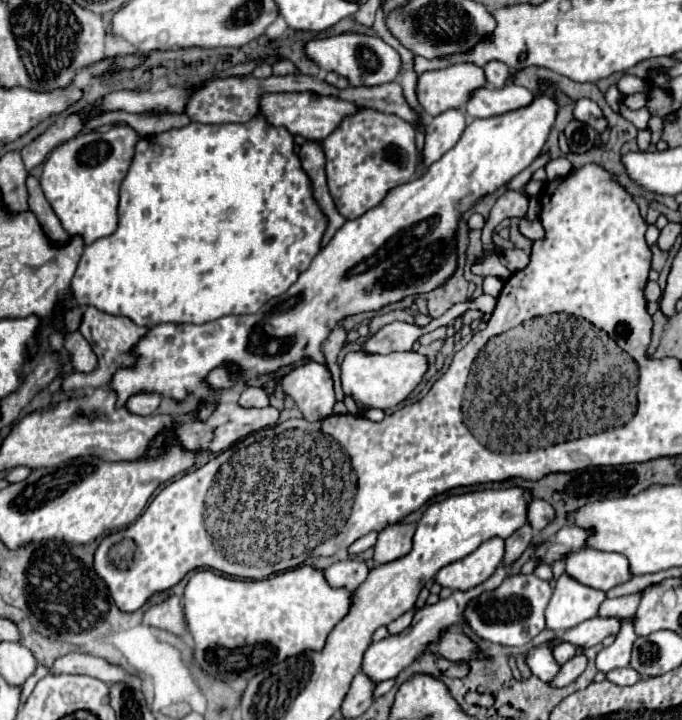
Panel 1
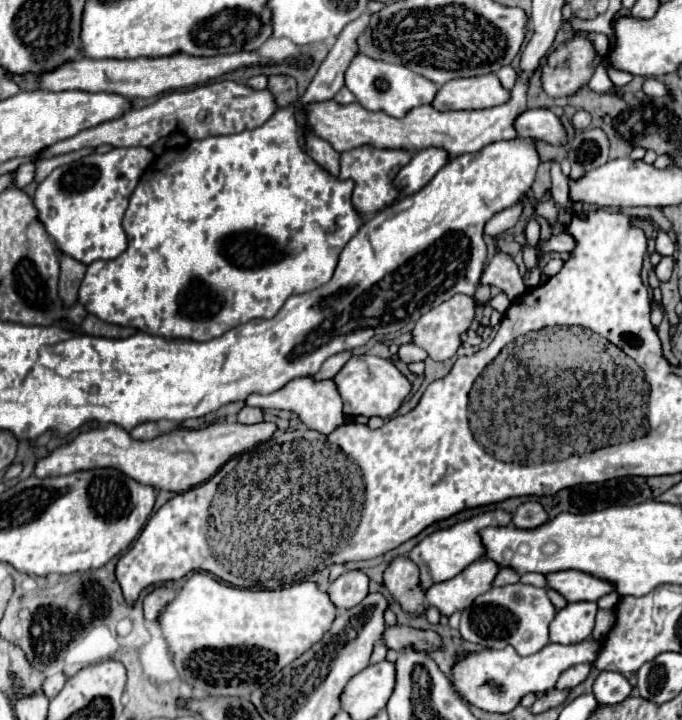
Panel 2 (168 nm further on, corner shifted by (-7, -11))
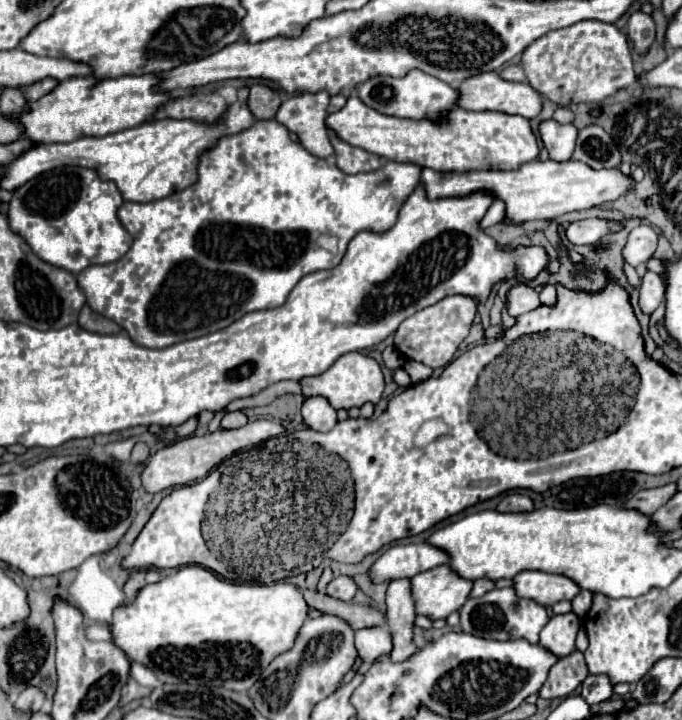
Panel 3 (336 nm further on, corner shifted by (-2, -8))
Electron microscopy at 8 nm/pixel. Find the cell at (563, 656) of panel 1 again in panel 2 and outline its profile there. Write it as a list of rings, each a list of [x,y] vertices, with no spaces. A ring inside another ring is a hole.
[[[577,664],[577,666],[571,666],[569,670],[565,670],[561,676],[559,676],[559,682],[557,682],[557,690],[571,690],[575,686],[579,686],[591,672],[591,666],[589,664]]]

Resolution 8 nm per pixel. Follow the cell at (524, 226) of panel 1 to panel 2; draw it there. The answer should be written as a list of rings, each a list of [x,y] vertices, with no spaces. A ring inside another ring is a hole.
[[[563,232],[559,236],[553,236],[551,240],[543,242],[543,250],[555,250],[555,252],[571,252],[575,248],[575,238],[569,232]]]

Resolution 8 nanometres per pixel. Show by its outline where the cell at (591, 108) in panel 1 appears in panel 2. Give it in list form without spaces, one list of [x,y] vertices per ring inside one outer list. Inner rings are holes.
[[[579,110],[579,112],[575,112],[575,116],[571,118],[571,122],[573,122],[575,130],[585,130],[591,124],[591,114],[585,112],[585,110]]]

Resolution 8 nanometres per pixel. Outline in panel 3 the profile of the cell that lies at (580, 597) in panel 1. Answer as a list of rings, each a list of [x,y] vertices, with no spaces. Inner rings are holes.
[[[574,611],[554,615],[540,631],[540,645],[550,649],[556,657],[566,657],[574,651],[574,639],[580,627],[582,617],[578,617]]]

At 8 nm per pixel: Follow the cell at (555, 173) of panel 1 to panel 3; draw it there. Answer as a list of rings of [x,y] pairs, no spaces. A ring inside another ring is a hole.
[[[544,119],[538,125],[538,133],[552,161],[568,161],[572,157],[578,135],[574,125],[562,125],[554,119]]]

